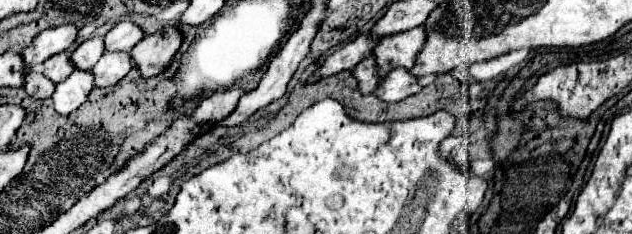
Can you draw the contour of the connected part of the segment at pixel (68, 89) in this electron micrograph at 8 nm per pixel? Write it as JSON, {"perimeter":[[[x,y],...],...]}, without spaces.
{"perimeter":[[[75,69],[65,81],[57,83],[57,89],[55,89],[53,97],[51,97],[55,111],[59,115],[73,113],[75,109],[79,109],[87,101],[93,87],[95,85],[93,85],[91,73]]]}

